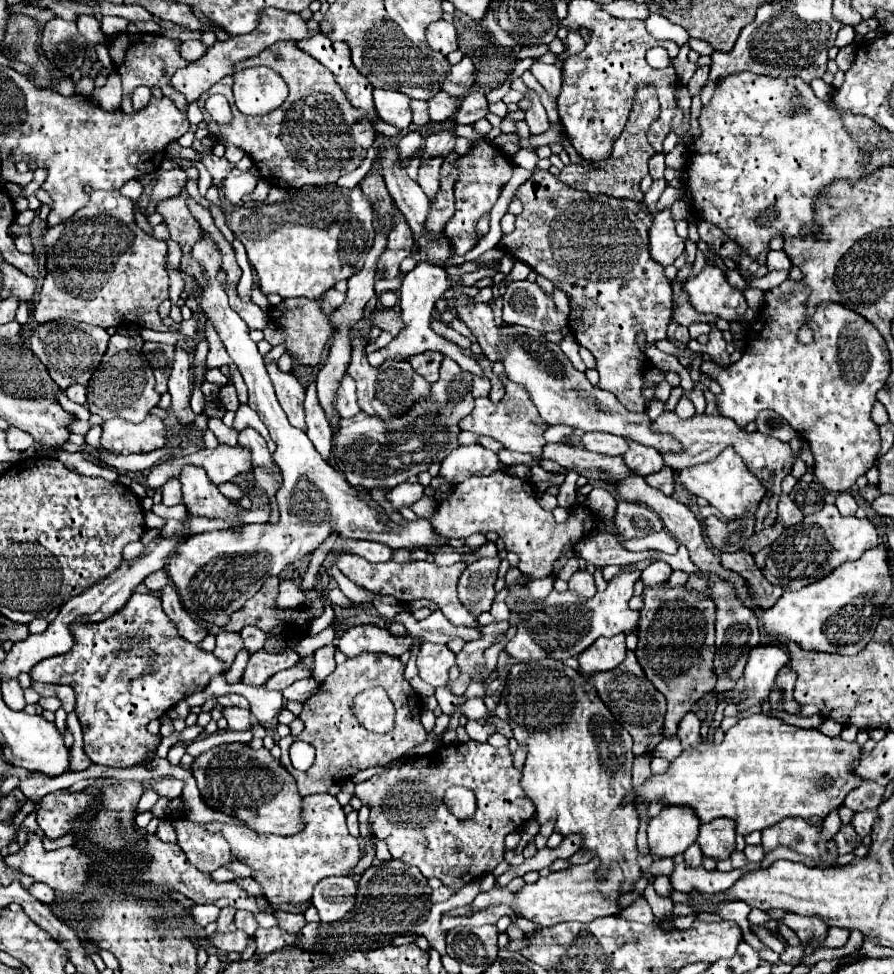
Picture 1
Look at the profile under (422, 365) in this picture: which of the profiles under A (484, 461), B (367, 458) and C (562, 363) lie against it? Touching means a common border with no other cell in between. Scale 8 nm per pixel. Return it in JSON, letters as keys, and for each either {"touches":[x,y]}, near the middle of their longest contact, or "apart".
{"A":"apart","B":{"touches":[439,371]},"C":"apart"}

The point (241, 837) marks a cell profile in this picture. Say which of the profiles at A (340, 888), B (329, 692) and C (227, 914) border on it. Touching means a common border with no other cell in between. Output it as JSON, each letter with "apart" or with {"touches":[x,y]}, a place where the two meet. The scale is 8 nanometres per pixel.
{"A":{"touches":[323,878]},"B":{"touches":[314,793]},"C":"apart"}

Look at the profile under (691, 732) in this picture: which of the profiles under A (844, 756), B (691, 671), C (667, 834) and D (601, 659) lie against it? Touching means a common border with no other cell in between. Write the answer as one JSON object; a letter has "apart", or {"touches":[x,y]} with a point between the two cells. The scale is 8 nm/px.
{"A":{"touches":[693,746]},"B":{"touches":[680,721]},"C":"apart","D":"apart"}

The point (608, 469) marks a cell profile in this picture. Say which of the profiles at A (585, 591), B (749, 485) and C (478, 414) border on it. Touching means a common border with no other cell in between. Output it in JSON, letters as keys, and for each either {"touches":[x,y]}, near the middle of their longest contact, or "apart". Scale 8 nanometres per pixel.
{"A":"apart","B":"apart","C":{"touches":[541,449]}}

